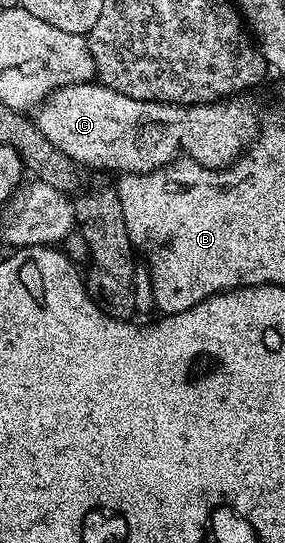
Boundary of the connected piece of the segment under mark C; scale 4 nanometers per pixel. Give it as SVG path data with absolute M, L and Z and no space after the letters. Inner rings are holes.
M99 81L63 87L61 91L48 96L38 114L39 128L46 141L58 145L58 149L62 149L62 153L66 153L66 157L70 157L78 165L85 168L97 167L100 171L130 171L133 176L167 168L179 156L176 154L180 150L188 154L185 156L190 157L191 162L200 163L203 167L228 167L244 154L250 144L252 132L258 129L255 124L258 120L253 119L251 108L247 104L233 103L230 98L191 105L142 101L126 97Z

